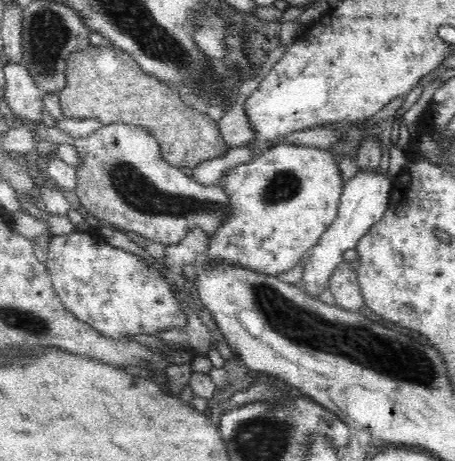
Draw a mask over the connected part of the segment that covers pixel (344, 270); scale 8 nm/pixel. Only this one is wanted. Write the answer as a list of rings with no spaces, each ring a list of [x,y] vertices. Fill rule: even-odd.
[[[342,261],[332,273],[328,289],[334,297],[334,302],[340,308],[350,312],[362,313],[365,300],[360,290],[357,271],[350,262]]]

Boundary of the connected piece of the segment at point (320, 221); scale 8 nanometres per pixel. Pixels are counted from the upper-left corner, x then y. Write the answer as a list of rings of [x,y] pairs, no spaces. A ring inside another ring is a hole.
[[[279,143],[275,147],[268,149],[264,154],[258,157],[254,157],[249,163],[240,164],[229,168],[225,171],[225,175],[220,182],[220,185],[224,185],[224,191],[226,195],[230,197],[230,206],[228,206],[228,220],[222,222],[222,226],[212,234],[208,236],[210,239],[210,246],[208,250],[204,250],[204,255],[198,258],[199,261],[208,261],[208,263],[228,263],[228,265],[238,265],[246,269],[252,269],[258,273],[264,273],[268,275],[276,275],[281,272],[290,270],[293,266],[296,266],[297,262],[304,254],[308,253],[316,244],[318,240],[322,238],[322,234],[326,232],[326,228],[330,228],[330,224],[338,218],[338,208],[340,208],[340,196],[342,196],[342,190],[344,188],[344,178],[340,171],[336,156],[330,152],[330,149],[320,149],[314,146],[304,146],[302,144],[283,144]]]

